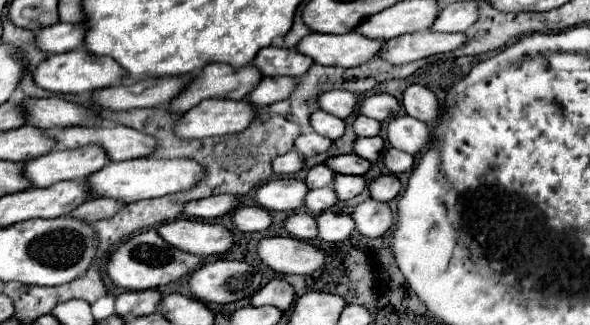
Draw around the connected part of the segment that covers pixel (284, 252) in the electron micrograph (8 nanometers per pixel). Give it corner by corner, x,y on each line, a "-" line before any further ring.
268,237
258,243
260,259
284,275
310,275
326,263
326,253
294,237

